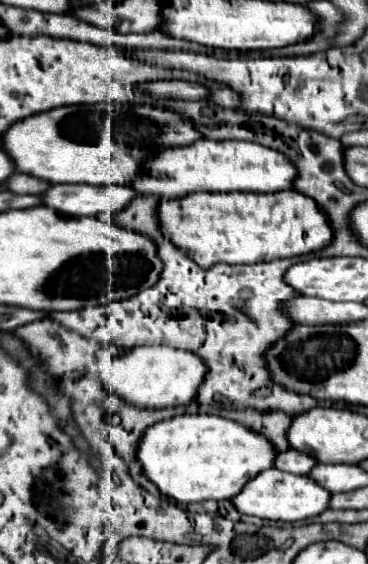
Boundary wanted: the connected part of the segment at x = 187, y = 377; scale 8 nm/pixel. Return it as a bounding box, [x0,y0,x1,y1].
[96,345,208,409]

